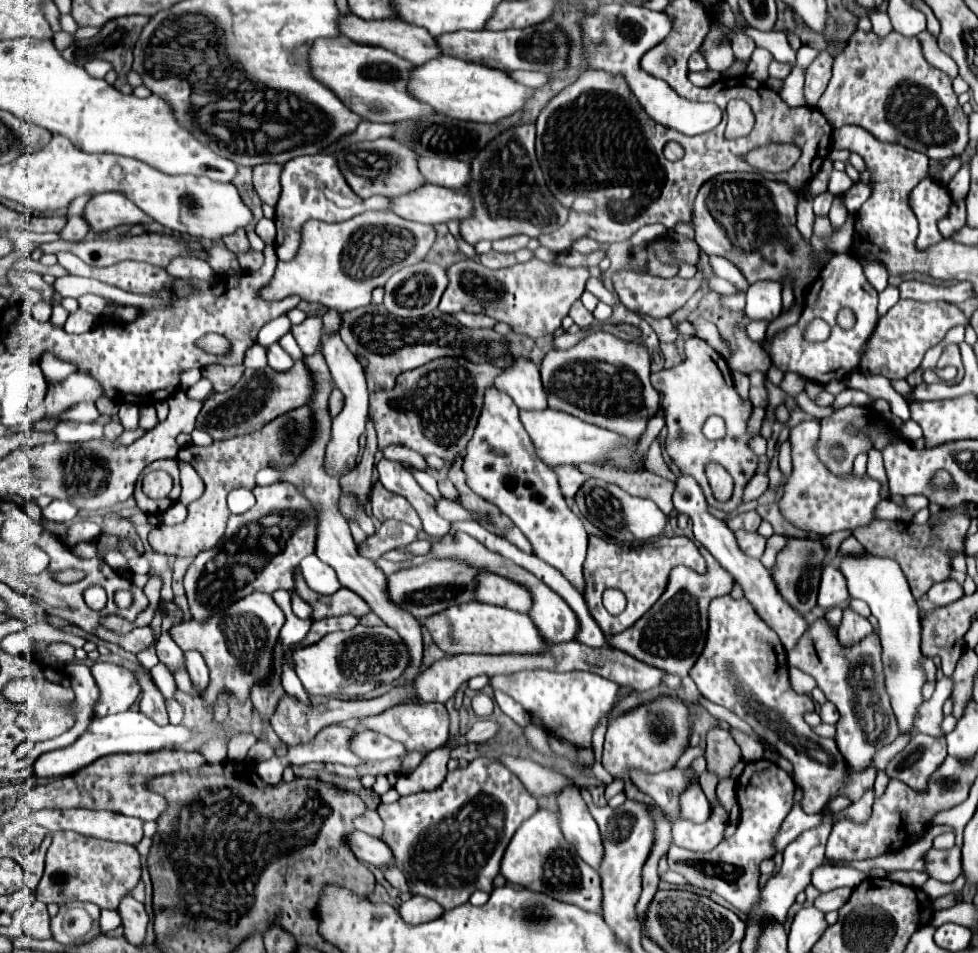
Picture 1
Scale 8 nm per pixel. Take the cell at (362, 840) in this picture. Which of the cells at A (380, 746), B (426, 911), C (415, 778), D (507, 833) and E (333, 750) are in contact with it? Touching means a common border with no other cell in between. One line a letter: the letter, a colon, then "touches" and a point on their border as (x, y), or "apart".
A: apart
B: apart
C: apart
D: touches (390, 849)
E: apart

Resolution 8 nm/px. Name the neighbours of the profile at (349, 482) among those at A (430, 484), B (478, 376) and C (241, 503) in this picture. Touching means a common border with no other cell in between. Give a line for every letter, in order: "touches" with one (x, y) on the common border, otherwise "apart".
A: apart
B: touches (375, 430)
C: apart

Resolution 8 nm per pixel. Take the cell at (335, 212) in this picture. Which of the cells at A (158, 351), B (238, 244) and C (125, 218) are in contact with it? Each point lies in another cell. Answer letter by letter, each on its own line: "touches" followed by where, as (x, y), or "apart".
A: touches (275, 252)
B: apart
C: apart

